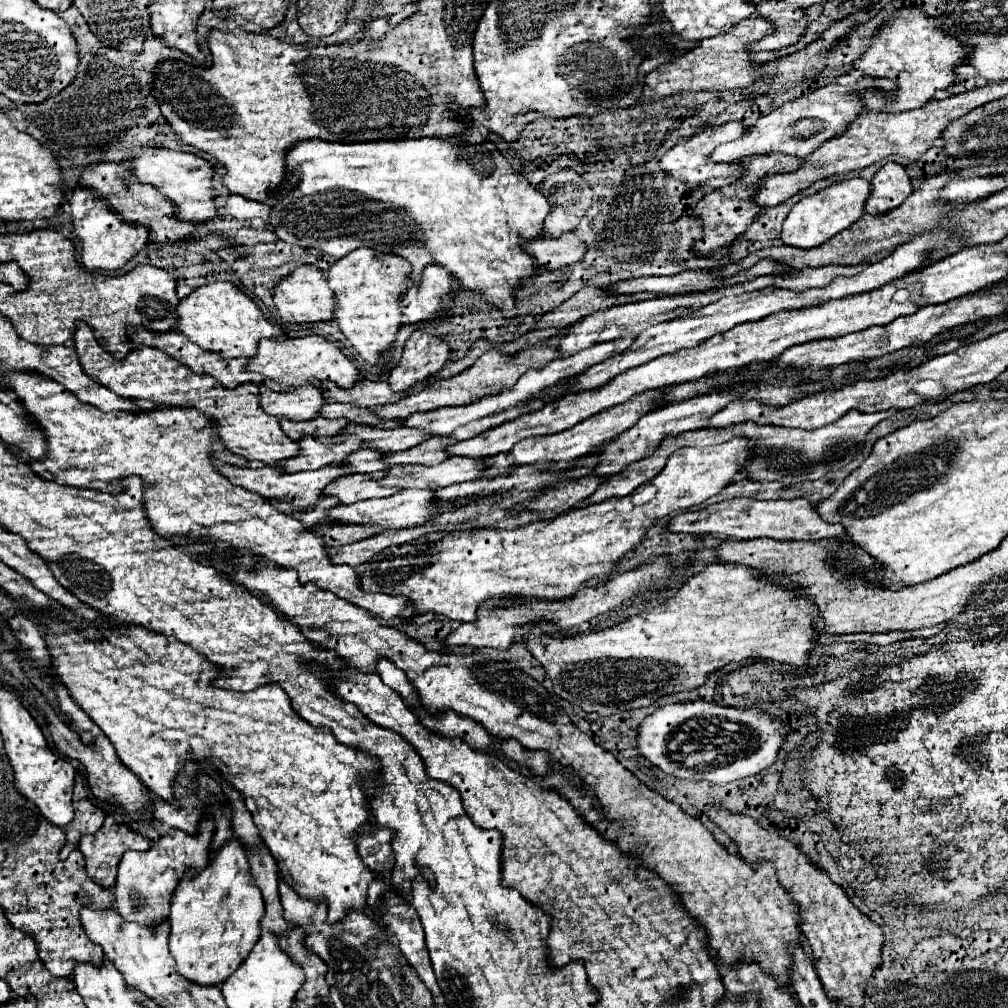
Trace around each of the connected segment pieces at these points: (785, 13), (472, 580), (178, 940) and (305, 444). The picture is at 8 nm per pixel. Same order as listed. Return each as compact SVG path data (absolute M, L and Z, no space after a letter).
M783 4L781 8L777 6L777 10L767 14L767 20L771 20L775 24L775 32L769 34L769 38L763 38L761 42L753 44L751 46L753 52L791 46L791 44L799 42L801 36L809 28L809 18L805 14L805 8L793 6L793 4Z
M735 436L729 442L707 446L707 448L685 448L677 450L667 460L667 466L649 484L639 486L633 494L625 498L611 498L601 504L591 504L585 508L571 510L557 516L551 522L537 520L527 526L513 530L457 530L457 532L433 532L421 536L413 544L389 546L375 554L369 562L355 568L359 576L359 586L365 592L385 592L393 596L405 596L417 614L431 612L457 622L473 622L477 606L493 596L513 594L521 598L569 598L581 588L599 586L609 580L611 572L617 568L623 554L635 548L655 522L671 516L673 512L687 510L691 506L703 504L707 498L721 492L731 484L733 476L741 472L743 464L749 462L749 440Z
M239 840L227 842L221 850L211 854L211 862L205 870L193 870L193 872L189 872L181 880L181 884L177 886L177 890L173 894L171 916L169 916L169 924L171 924L169 950L175 956L175 960L177 960L175 968L183 978L187 978L195 984L209 986L209 984L225 982L225 978L229 978L229 974L233 974L237 970L237 966L249 956L249 952L253 950L255 942L261 936L259 922L265 914L265 904L263 904L259 888L251 882L249 862L247 862L247 856L245 856Z
M301 438L301 456L289 458L289 462L283 462L279 468L285 472L299 472L299 470L317 470L329 464L339 464L345 456L351 452L363 448L363 444L357 438L349 438L345 444L333 444L333 442L321 442L317 438Z

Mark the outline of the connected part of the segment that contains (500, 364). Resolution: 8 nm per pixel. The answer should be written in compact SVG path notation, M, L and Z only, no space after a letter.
M533 346L515 356L505 356L493 348L487 354L483 354L469 370L465 370L449 380L435 380L431 384L425 384L419 390L411 392L409 396L401 398L399 402L379 406L373 412L385 420L403 420L413 412L429 412L429 410L443 408L443 406L463 406L463 404L475 402L477 398L483 398L485 394L497 394L497 390L509 390L509 386L513 386L513 382L517 382L517 378L521 378L521 374L525 374L525 370L537 370L537 366L545 366L545 362L551 362L553 358L559 358L557 346L553 346L553 348Z

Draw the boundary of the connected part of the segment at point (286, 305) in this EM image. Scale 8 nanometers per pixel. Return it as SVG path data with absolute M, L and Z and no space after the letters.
M299 266L291 276L277 284L273 300L283 322L311 324L333 320L333 290L327 284L325 272L321 272L317 266Z

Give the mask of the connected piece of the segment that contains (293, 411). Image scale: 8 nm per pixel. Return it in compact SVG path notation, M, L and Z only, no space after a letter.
M315 384L289 386L285 392L275 392L267 386L259 386L259 406L269 416L287 416L289 420L311 420L319 416L321 406L327 400Z

